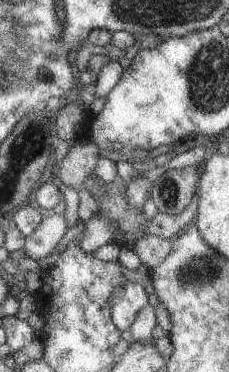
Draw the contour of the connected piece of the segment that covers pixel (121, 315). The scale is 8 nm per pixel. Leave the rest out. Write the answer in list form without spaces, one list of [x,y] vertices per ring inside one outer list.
[[[128,281],[123,287],[116,290],[113,303],[113,320],[119,328],[131,330],[136,323],[137,315],[151,303],[145,287],[141,284]]]

